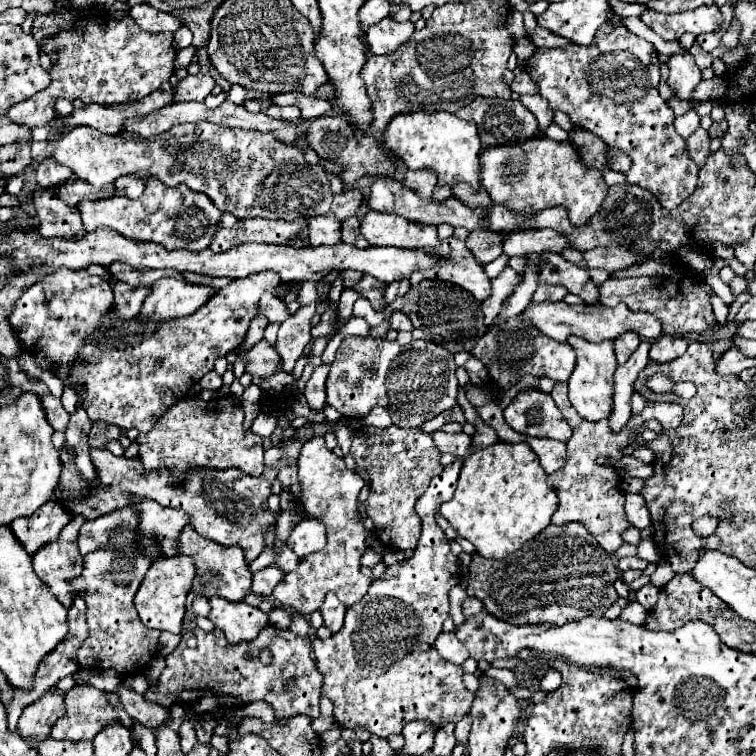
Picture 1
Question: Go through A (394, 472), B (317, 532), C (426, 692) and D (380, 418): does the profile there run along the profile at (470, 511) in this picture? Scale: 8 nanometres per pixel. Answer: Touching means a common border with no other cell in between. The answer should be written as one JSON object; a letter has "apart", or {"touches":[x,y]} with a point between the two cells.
{"A":"apart","B":"apart","C":{"touches":[456,484]},"D":"apart"}

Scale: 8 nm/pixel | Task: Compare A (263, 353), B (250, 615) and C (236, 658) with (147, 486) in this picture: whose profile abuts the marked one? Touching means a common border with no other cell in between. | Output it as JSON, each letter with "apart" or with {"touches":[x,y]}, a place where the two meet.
{"A":"apart","B":"apart","C":"apart"}

